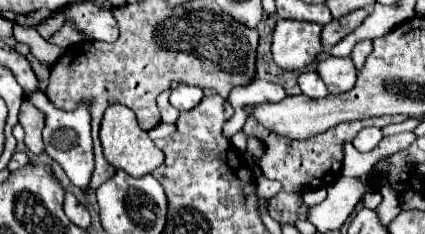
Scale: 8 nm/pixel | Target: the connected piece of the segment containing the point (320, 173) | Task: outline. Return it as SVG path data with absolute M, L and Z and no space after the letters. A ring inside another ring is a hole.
M386 115L368 119L352 121L352 123L342 123L336 125L334 129L316 135L312 139L306 141L290 141L286 137L278 137L270 131L264 131L262 127L258 127L258 123L254 123L254 119L248 119L244 125L244 133L246 137L258 137L260 141L264 141L266 151L260 159L260 169L268 179L276 179L282 183L284 191L294 191L294 189L318 189L318 187L328 187L332 185L338 177L340 177L340 169L342 169L342 157L344 157L344 143L354 139L356 133L364 127L386 127L386 125L401 123L409 117L406 115Z

